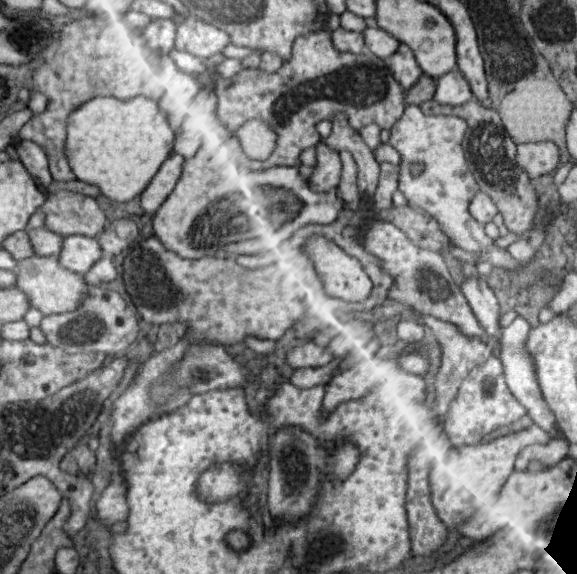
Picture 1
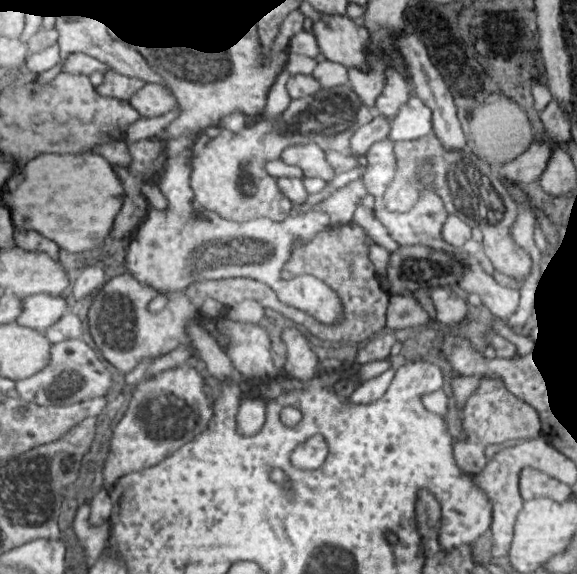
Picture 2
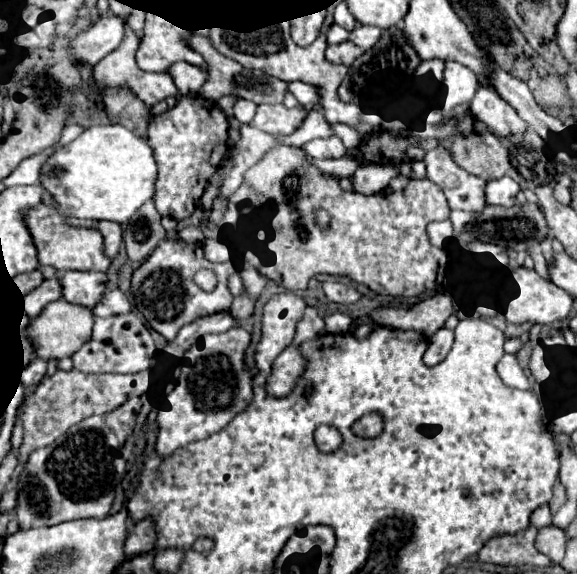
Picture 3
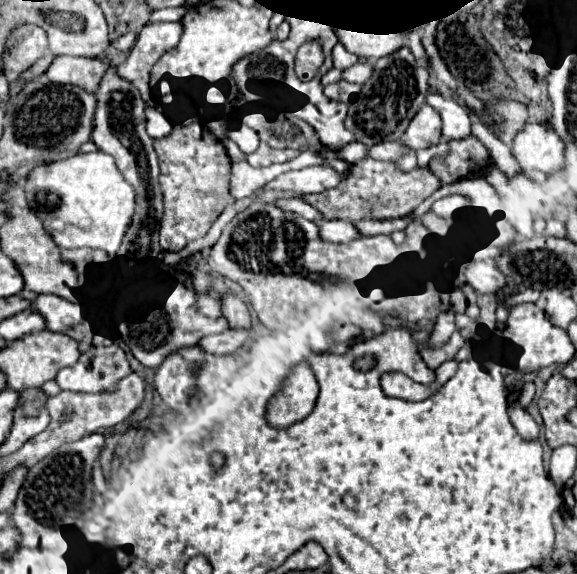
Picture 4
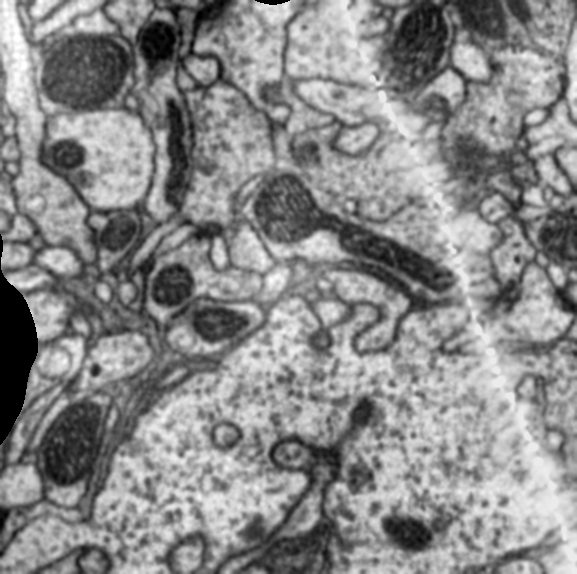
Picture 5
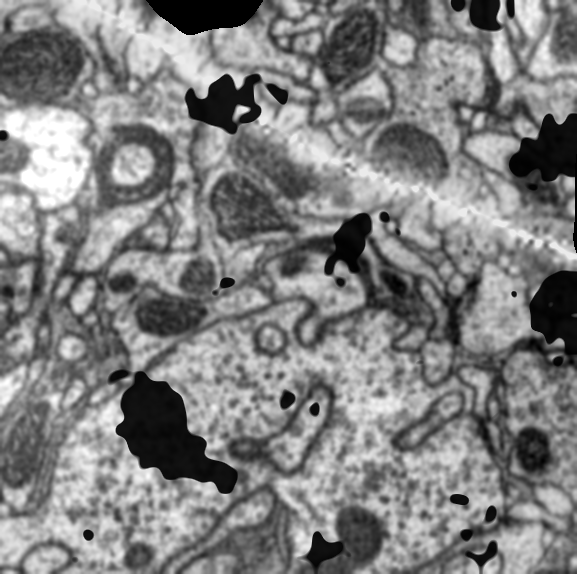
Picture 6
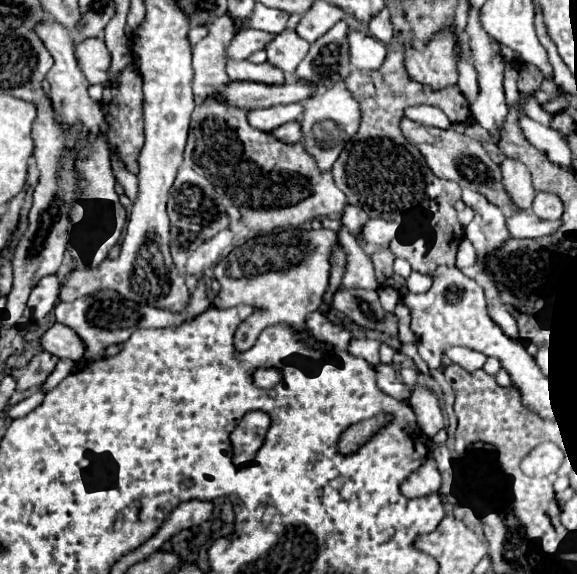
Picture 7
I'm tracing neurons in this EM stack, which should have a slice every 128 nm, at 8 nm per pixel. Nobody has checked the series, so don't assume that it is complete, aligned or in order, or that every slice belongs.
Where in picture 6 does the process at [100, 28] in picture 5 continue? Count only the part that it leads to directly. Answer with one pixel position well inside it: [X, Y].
[27, 21]

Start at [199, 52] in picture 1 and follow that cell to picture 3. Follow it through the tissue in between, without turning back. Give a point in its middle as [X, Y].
[189, 79]

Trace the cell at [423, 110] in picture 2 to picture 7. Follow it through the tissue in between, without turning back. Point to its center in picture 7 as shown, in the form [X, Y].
[366, 52]

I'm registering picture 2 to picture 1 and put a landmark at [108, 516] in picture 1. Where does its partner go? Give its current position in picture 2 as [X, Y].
[113, 570]

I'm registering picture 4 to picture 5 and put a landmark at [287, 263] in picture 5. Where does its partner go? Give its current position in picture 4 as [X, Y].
[260, 300]

